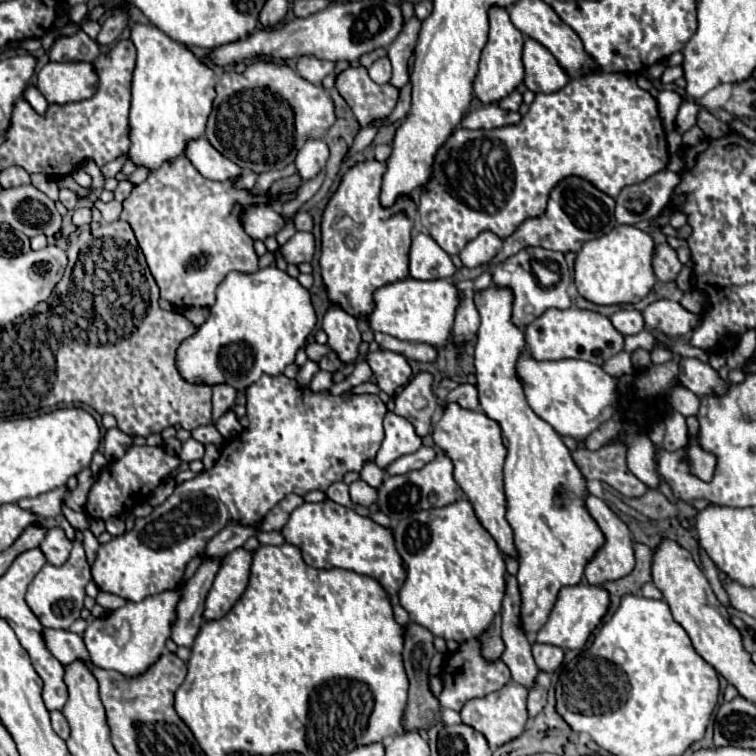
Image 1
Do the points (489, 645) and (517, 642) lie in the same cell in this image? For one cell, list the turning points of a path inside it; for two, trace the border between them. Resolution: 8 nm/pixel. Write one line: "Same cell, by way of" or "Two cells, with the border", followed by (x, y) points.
Two cells, with the border (501, 613), (501, 637), (505, 644), (505, 650), (502, 654), (501, 659)

